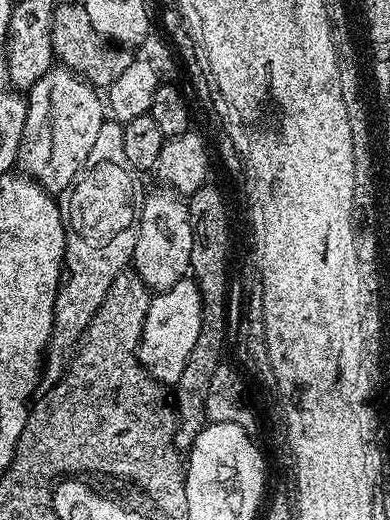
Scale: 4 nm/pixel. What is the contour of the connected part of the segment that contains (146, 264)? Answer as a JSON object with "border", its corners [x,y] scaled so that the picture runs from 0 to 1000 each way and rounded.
{"border":[[[405,360],[356,398],[349,475],[341,481],[341,517],[395,562],[428,560],[487,523],[490,473],[497,469],[487,433],[485,396],[444,362]]]}

